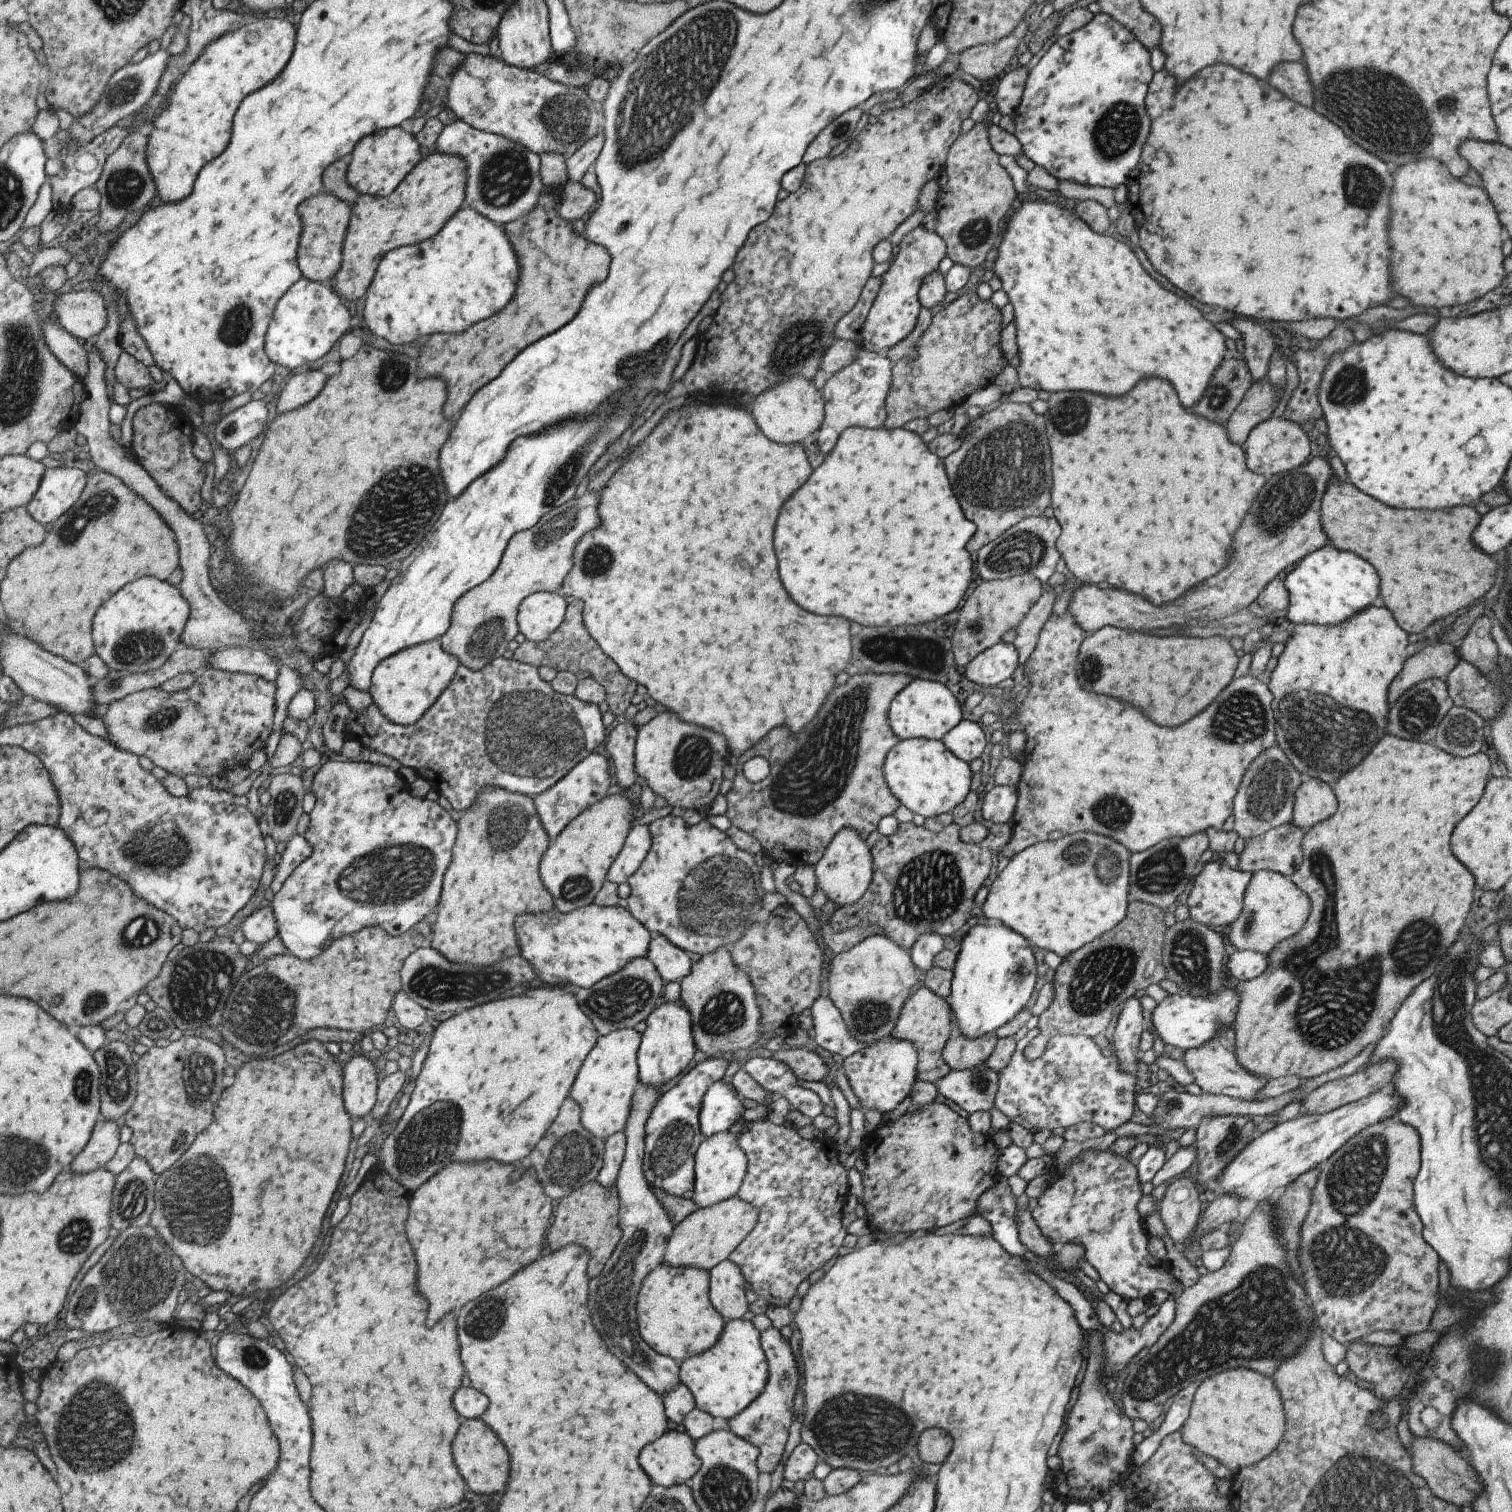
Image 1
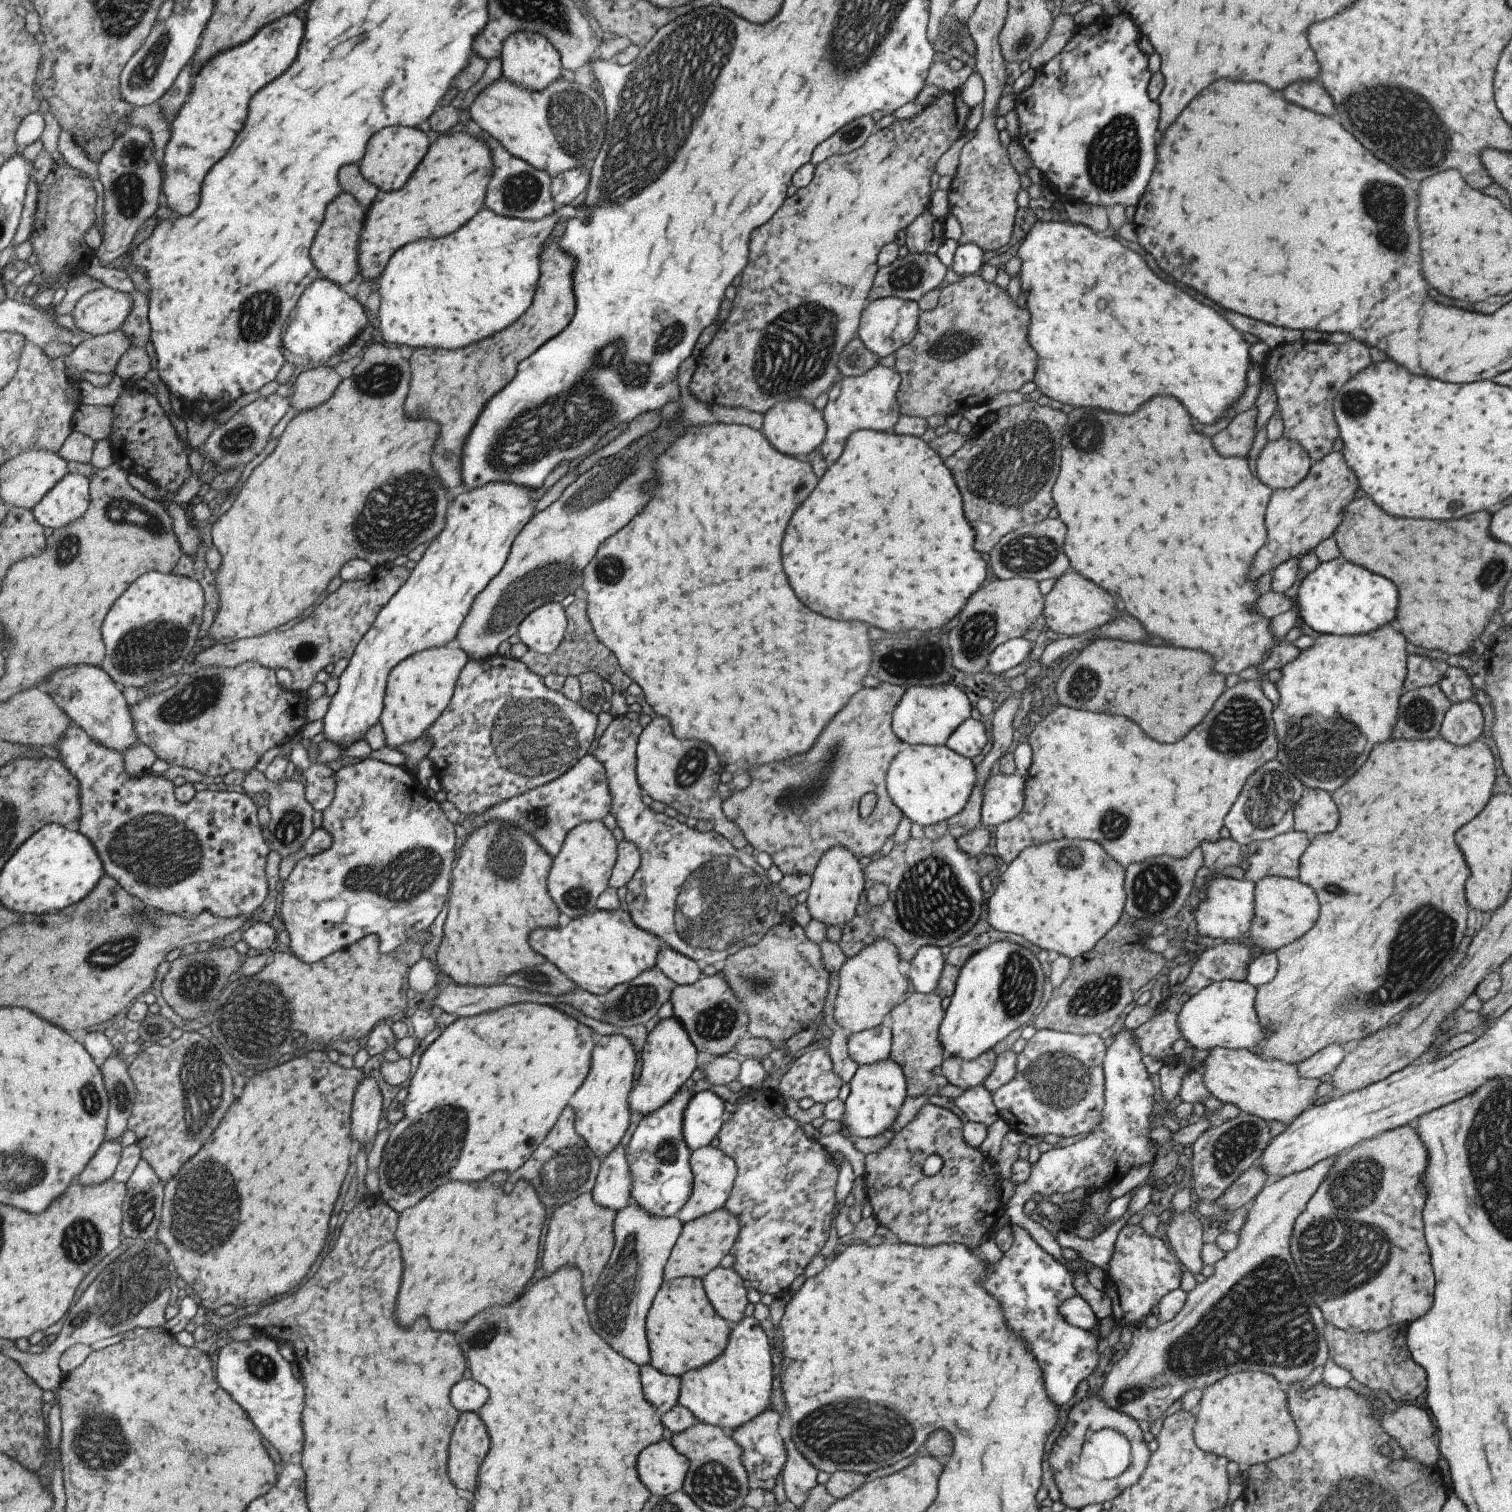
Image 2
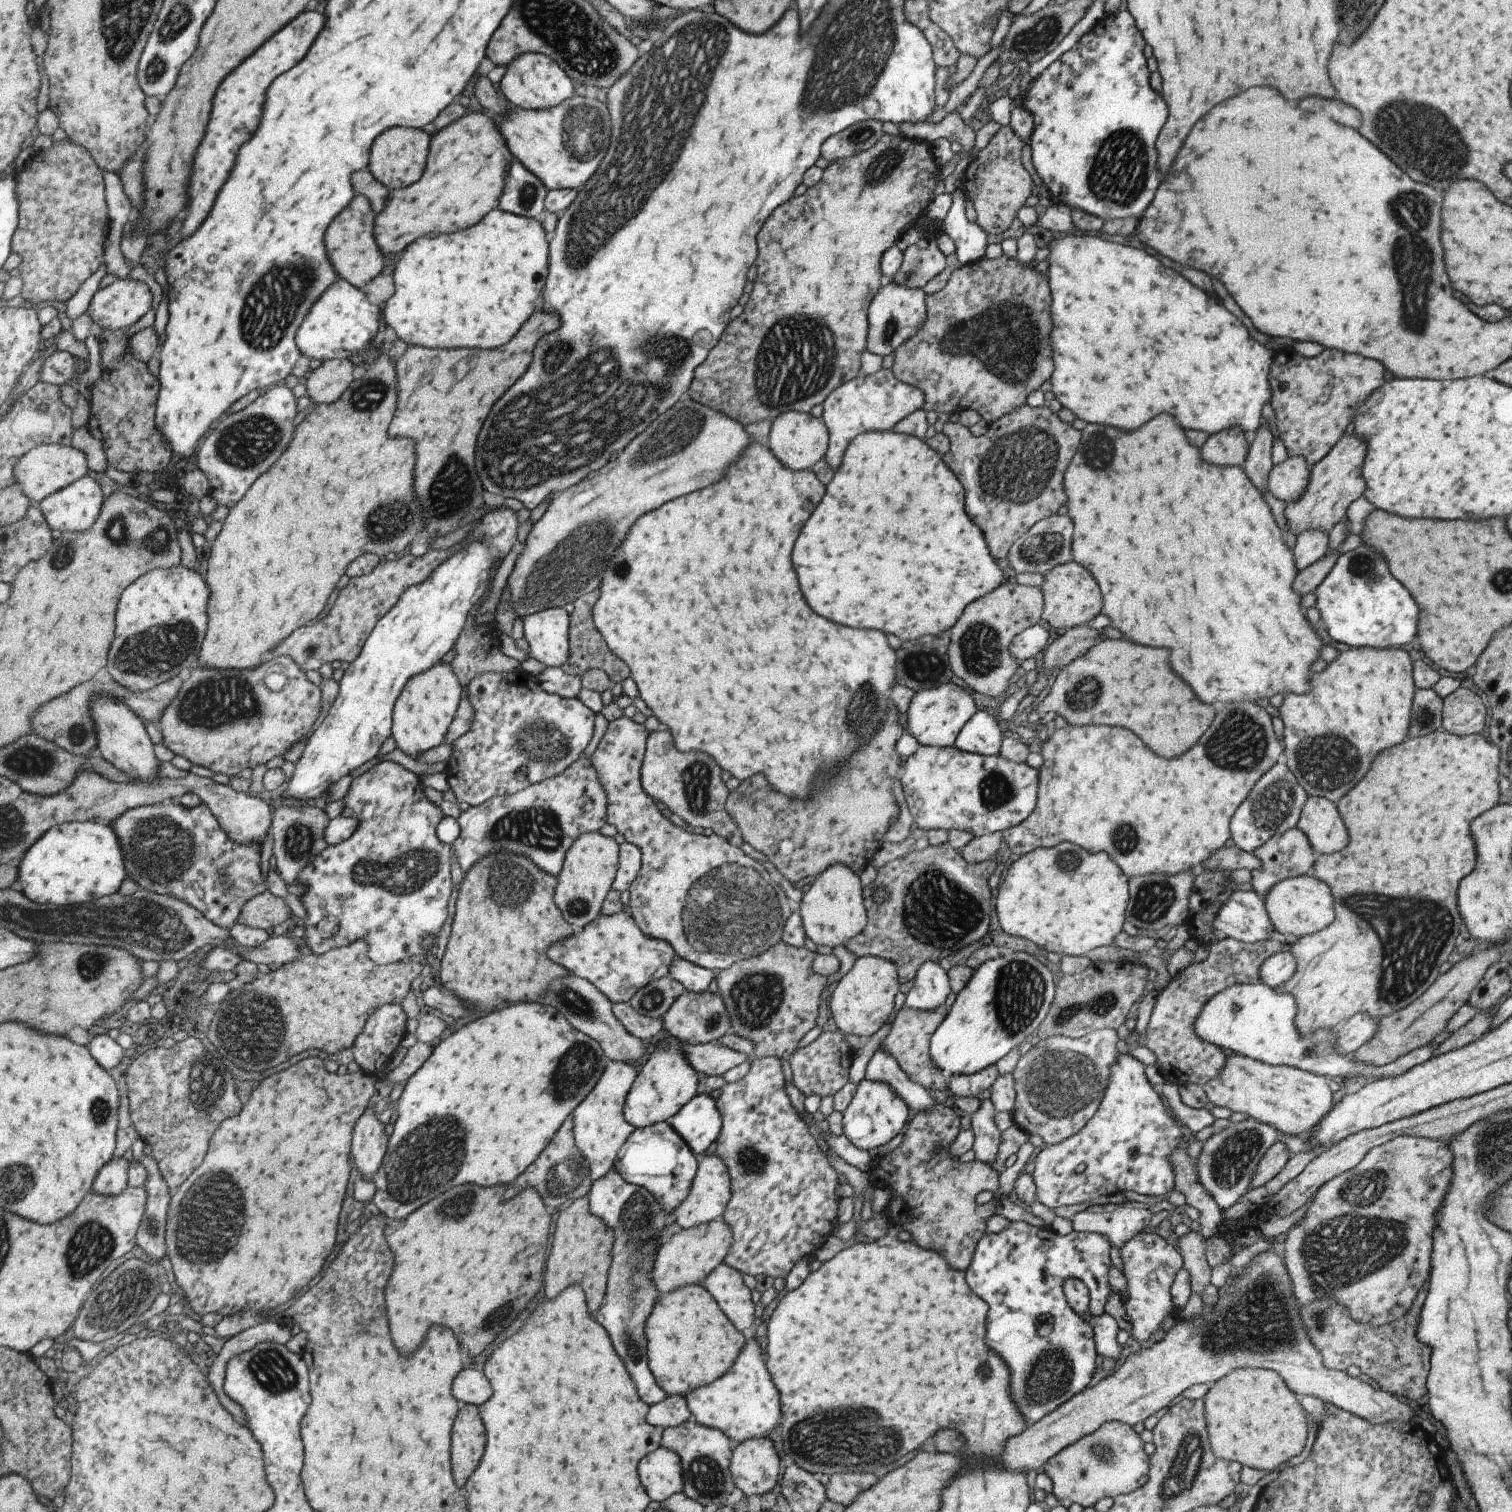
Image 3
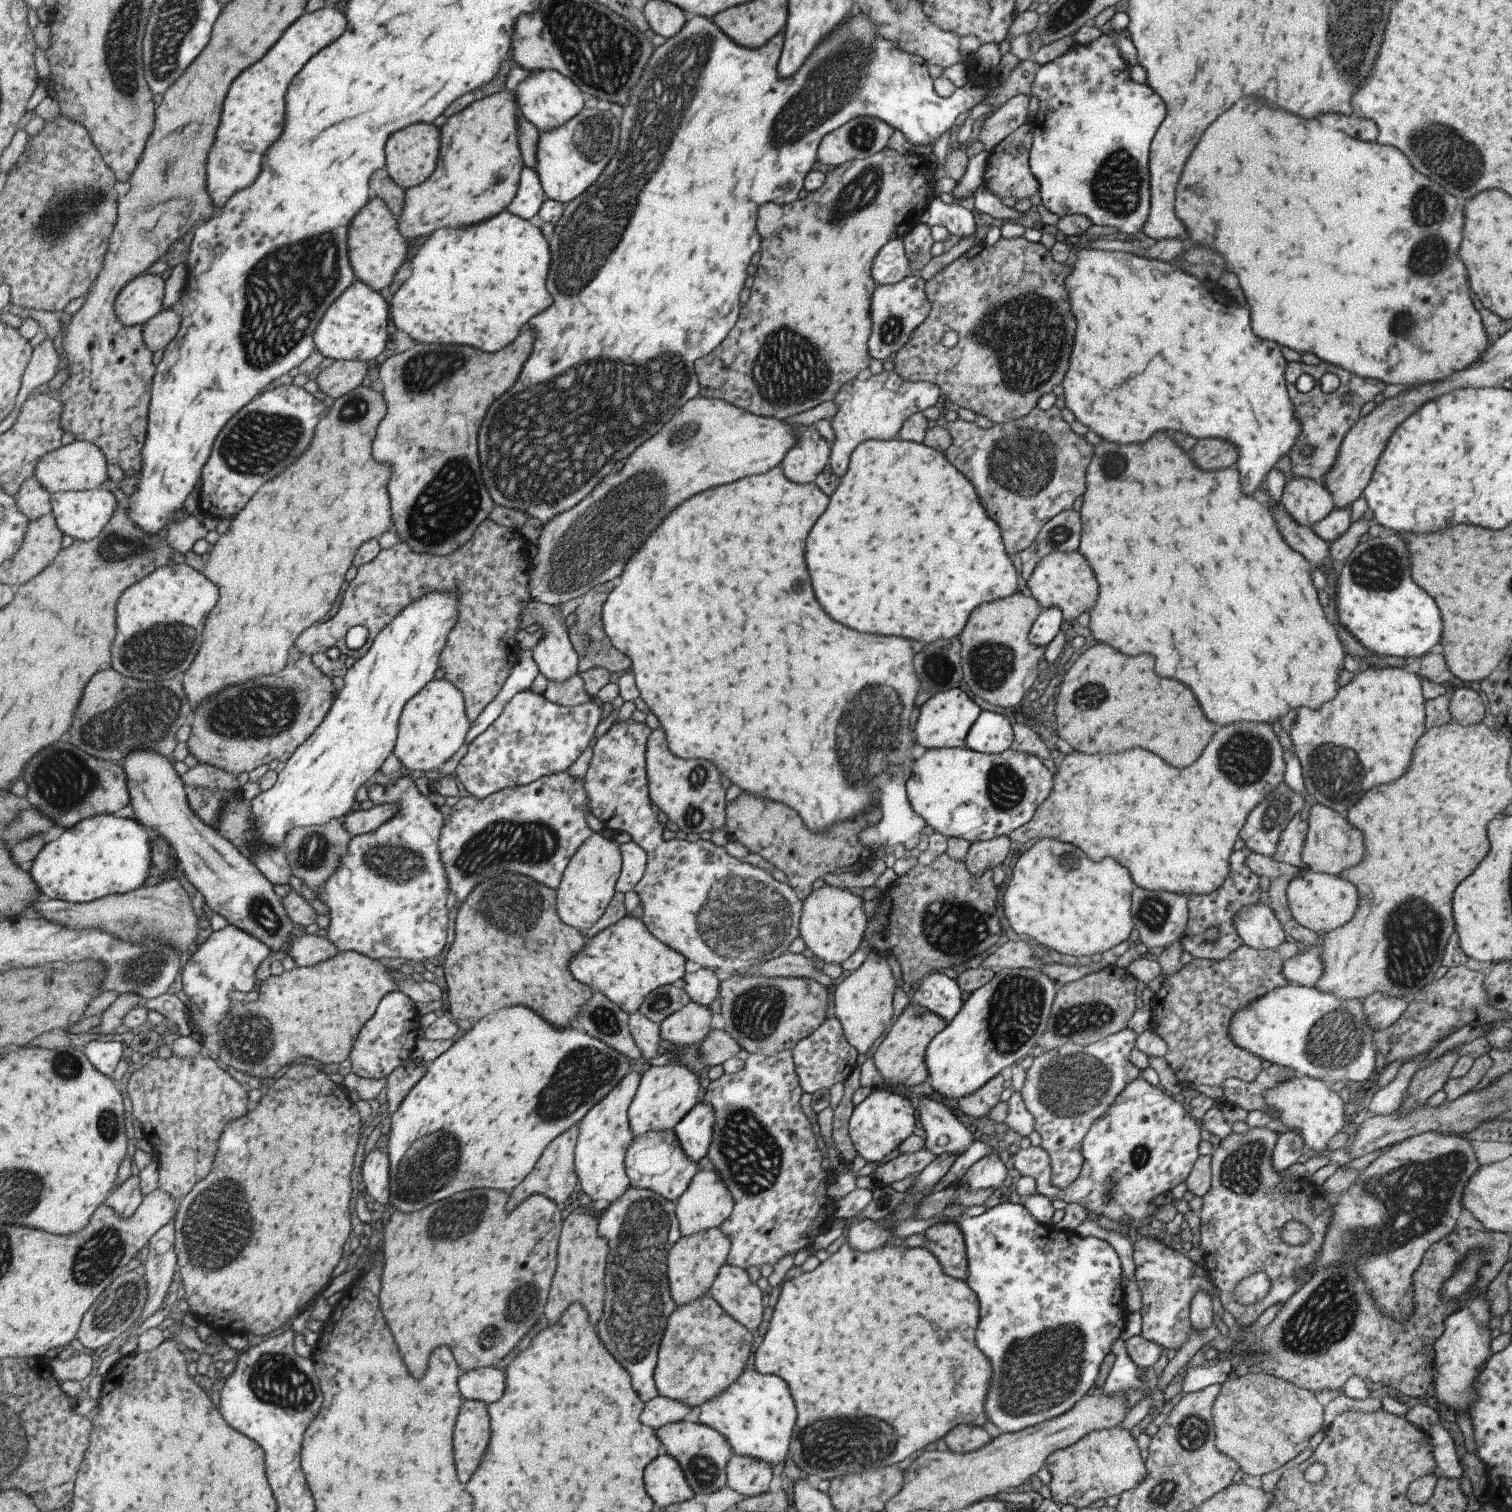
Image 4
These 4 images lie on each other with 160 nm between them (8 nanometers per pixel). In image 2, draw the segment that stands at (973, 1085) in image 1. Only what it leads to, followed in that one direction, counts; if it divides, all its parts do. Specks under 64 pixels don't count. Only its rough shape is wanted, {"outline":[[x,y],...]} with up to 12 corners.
{"outline":[[979,1084],[953,1103],[967,1121],[988,1128],[999,1118],[991,1096]]}

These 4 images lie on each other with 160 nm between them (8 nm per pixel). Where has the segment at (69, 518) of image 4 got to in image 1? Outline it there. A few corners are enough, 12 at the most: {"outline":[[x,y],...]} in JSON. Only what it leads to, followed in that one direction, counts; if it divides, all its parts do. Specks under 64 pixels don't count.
{"outline":[[77,468],[47,470],[27,508],[52,524],[81,500],[88,477]]}

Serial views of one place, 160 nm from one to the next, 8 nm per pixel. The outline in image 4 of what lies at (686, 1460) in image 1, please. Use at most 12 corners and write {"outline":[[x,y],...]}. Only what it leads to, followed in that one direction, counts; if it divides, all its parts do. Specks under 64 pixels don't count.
{"outline":[[663,1451],[645,1466],[645,1492],[657,1506],[695,1495],[679,1463]]}

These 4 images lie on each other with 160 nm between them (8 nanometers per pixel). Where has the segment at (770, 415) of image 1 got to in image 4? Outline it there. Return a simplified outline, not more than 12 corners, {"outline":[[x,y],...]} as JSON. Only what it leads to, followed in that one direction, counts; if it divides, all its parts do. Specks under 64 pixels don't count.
{"outline":[[797,425],[780,462],[791,482],[813,483],[828,464],[829,442]]}

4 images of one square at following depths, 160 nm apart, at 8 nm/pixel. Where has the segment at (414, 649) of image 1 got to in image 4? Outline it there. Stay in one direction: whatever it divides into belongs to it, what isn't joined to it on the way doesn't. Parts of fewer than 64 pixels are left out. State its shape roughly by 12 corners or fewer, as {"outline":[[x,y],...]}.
{"outline":[[432,679],[403,709],[394,753],[413,774],[459,750],[462,691]]}

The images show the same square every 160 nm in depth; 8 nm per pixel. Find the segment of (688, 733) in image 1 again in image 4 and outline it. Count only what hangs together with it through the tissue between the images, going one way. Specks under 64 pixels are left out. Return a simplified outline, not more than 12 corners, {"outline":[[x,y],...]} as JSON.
{"outline":[[648,734],[648,797],[678,830],[724,828],[719,772]]}

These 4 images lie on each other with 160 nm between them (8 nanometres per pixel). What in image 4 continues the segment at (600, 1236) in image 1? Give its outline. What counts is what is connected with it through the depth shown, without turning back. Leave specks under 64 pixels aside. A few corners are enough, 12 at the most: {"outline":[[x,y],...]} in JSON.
{"outline":[[596,1216],[562,1220],[545,1304],[553,1324],[579,1303],[595,1324],[607,1241]]}

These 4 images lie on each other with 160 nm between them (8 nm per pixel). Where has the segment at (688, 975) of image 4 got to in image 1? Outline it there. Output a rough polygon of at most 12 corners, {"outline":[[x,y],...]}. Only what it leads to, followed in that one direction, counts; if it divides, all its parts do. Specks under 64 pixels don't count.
{"outline":[[663,936],[651,938],[647,958],[661,979],[680,981],[691,960]]}

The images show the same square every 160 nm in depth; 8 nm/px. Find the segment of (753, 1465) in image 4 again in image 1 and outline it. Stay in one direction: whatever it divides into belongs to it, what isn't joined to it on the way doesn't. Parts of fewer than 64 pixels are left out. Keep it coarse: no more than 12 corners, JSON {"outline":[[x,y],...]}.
{"outline":[[760,1332],[764,1389],[726,1420],[756,1446],[758,1472],[781,1460],[798,1373],[788,1342]]}

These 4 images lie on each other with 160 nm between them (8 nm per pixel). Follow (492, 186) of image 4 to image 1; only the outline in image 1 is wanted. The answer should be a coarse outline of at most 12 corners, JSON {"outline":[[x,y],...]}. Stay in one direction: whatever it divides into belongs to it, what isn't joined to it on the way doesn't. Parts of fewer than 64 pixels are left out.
{"outline":[[433,152],[386,197],[363,195],[331,284],[363,299],[392,250],[459,206],[466,163]]}

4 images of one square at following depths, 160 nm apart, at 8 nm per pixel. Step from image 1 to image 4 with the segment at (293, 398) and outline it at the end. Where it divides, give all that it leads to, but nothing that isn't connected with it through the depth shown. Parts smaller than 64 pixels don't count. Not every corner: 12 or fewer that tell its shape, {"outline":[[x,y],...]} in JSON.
{"outline":[[334,360],[315,379],[338,399],[358,389],[366,361]]}

